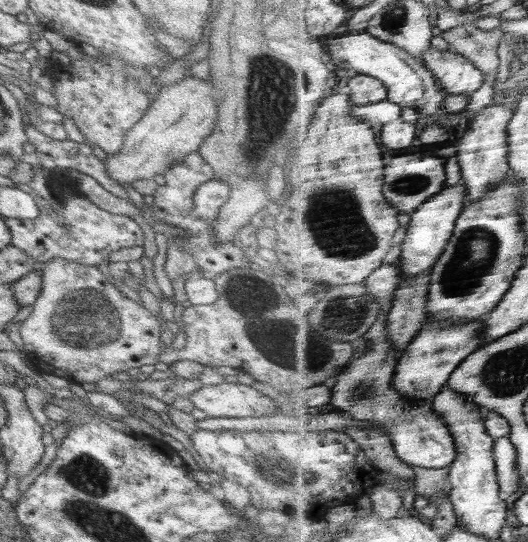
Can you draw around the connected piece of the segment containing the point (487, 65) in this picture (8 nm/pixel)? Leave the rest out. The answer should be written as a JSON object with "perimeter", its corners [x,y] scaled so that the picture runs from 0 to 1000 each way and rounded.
{"perimeter":[[[903,44],[866,46],[837,59],[835,68],[850,81],[848,92],[881,103],[919,137],[919,144],[941,142],[945,137],[945,103],[941,89],[949,77],[949,55],[943,52],[922,59],[907,55]]]}

